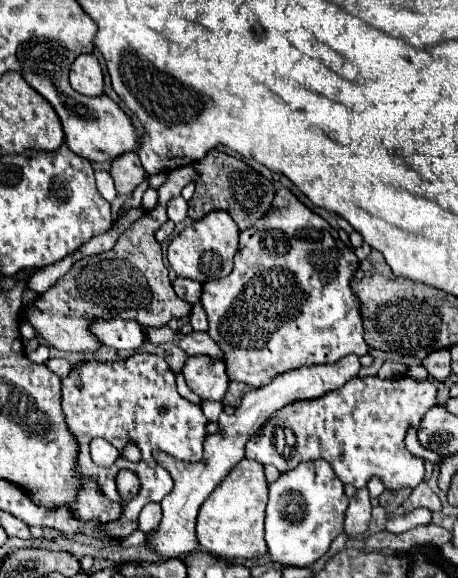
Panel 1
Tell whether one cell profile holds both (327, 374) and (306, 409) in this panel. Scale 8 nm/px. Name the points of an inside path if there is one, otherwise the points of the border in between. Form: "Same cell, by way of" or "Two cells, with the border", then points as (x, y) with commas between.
Two cells, with the border (288, 404), (299, 400), (319, 398), (319, 396), (327, 395), (327, 392), (332, 392), (343, 386)

